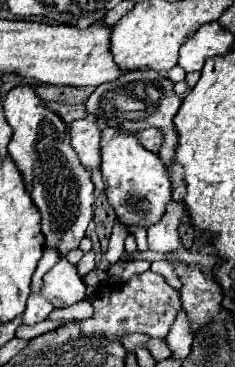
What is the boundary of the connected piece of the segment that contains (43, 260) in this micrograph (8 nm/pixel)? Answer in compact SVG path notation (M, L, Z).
M46 247L44 249L44 255L40 257L40 261L38 261L38 267L36 267L36 271L34 271L34 277L32 277L32 285L30 285L30 289L32 291L38 291L38 287L40 287L40 281L42 281L42 277L44 277L44 273L56 263L60 259L60 253L58 253L58 249L54 249L54 247Z

